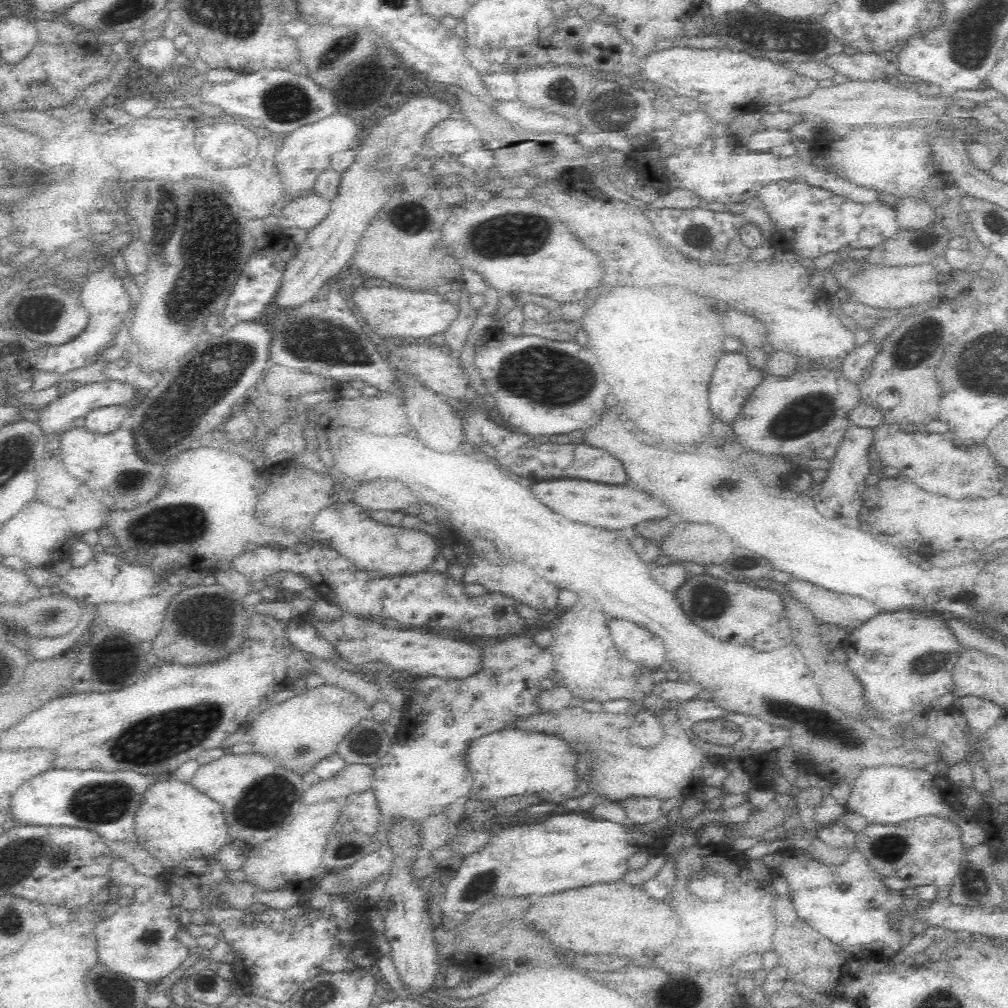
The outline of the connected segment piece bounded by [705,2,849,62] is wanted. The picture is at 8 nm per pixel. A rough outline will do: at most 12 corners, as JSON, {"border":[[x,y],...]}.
{"border":[[751,2],[705,16],[708,37],[782,62],[849,49],[820,20]]}

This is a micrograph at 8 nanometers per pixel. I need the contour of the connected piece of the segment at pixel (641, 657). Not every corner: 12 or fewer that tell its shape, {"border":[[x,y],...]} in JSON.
{"border":[[610,619],[615,645],[629,660],[665,672],[665,648],[656,633]]}

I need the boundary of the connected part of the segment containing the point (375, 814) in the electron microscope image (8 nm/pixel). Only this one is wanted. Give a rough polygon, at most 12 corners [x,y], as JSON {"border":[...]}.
{"border":[[372,790],[352,794],[344,813],[358,832],[374,837],[383,824]]}

